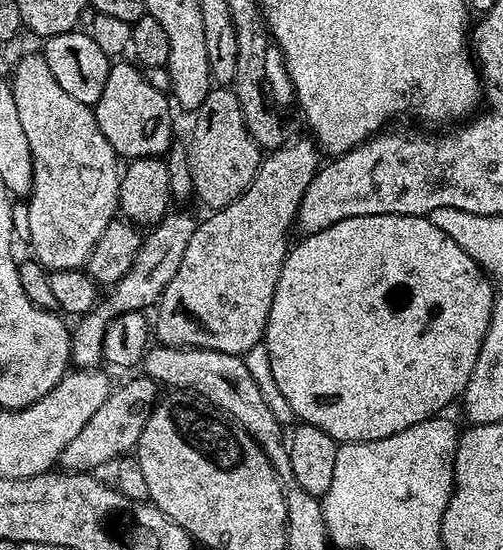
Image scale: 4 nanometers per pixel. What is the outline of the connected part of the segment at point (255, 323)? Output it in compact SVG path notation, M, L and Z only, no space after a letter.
M294 138L288 145L285 147L281 147L279 150L274 151L272 153L266 154L261 161L261 168L257 171L257 176L255 177L255 181L251 181L251 185L245 190L242 195L237 198L235 201L231 201L231 205L227 205L223 209L219 209L218 211L206 214L206 219L203 218L198 222L197 228L195 229L195 233L192 234L191 241L187 242L187 249L184 250L184 254L182 257L182 264L179 265L178 272L175 273L174 279L171 281L169 285L167 285L166 289L163 290L161 295L161 299L158 300L155 306L155 312L157 312L157 319L155 315L155 339L158 344L162 347L198 347L199 349L211 349L218 351L219 353L231 353L232 355L239 355L244 357L248 351L258 346L264 340L265 337L265 326L267 325L267 321L269 320L269 314L271 313L271 301L275 297L275 285L279 285L279 273L283 269L283 265L285 264L285 256L289 254L291 250L291 242L289 243L289 230L294 230L295 224L297 222L297 211L301 207L301 202L303 201L303 195L307 193L307 187L311 185L311 181L316 177L319 168L322 166L323 159L319 154L319 148L314 142L312 138L309 139L297 139Z

